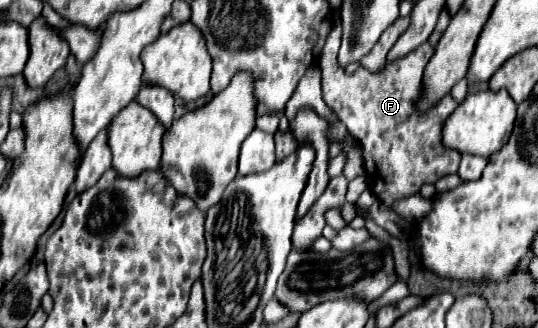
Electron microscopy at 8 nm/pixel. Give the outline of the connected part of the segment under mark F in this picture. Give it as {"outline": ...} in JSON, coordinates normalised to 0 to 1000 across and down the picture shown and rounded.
{"outline":[[[621,49],[617,91],[606,116],[606,134],[599,146],[595,189],[591,189],[595,207],[599,207],[599,299],[602,299],[606,323],[625,341],[625,354],[643,378],[647,402],[673,445],[680,543],[684,543],[684,567],[688,567],[691,591],[703,598],[703,610],[717,634],[729,634],[732,616],[740,616],[755,598],[777,591],[788,561],[807,561],[822,537],[848,530],[851,500],[855,500],[855,470],[848,457],[825,451],[825,439],[818,427],[818,402],[822,402],[822,384],[825,384],[825,366],[833,360],[833,348],[814,341],[810,317],[796,335],[777,335],[773,329],[773,311],[777,311],[781,287],[770,280],[770,256],[784,256],[784,220],[788,220],[788,201],[796,195],[796,183],[807,171],[807,140],[796,134],[796,128],[781,134],[762,165],[725,189],[714,207],[717,220],[706,226],[706,232],[691,232],[691,220],[684,220],[677,207],[669,207],[662,226],[647,232],[625,189],[628,146],[632,146],[632,55]]]}

